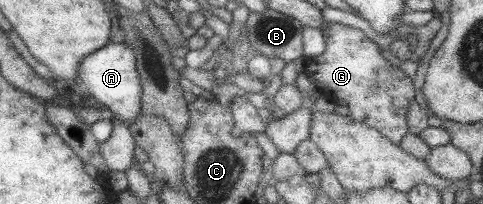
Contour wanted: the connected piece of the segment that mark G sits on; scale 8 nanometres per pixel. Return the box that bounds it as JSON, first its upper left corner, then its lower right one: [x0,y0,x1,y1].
[303,22,415,145]

